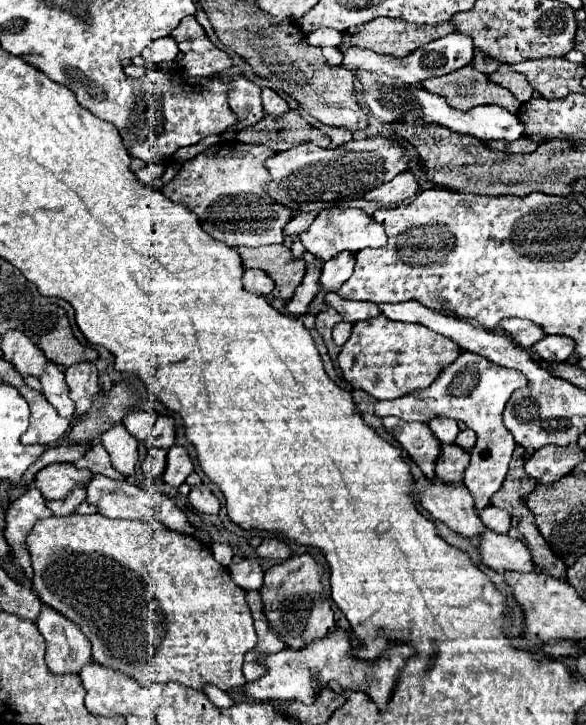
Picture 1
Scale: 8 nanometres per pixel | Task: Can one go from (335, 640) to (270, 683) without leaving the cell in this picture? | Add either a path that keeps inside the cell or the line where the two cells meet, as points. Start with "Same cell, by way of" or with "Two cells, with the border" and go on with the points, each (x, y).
Same cell, by way of (277, 678)

